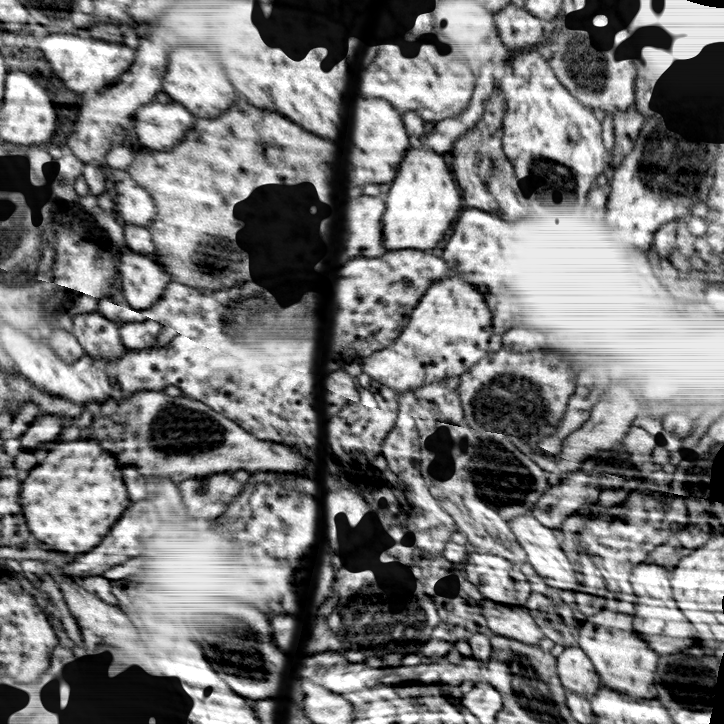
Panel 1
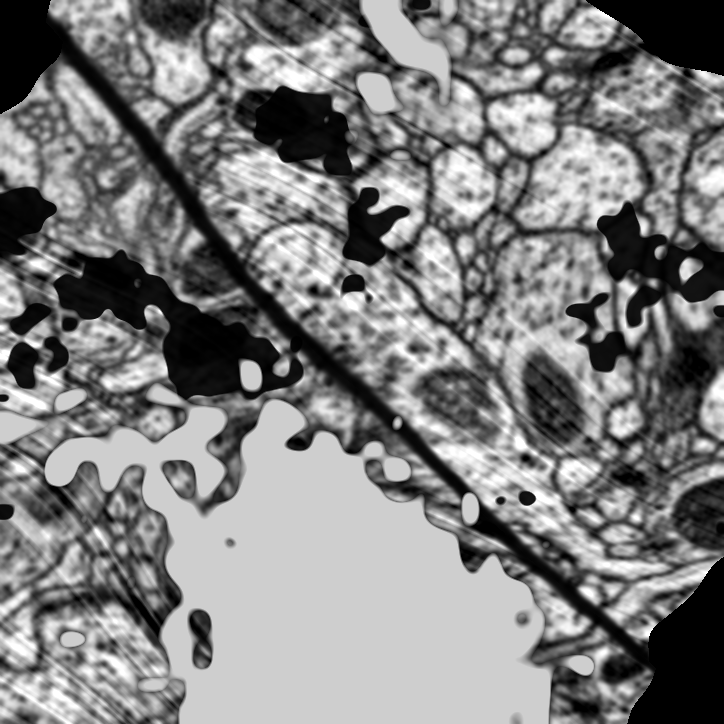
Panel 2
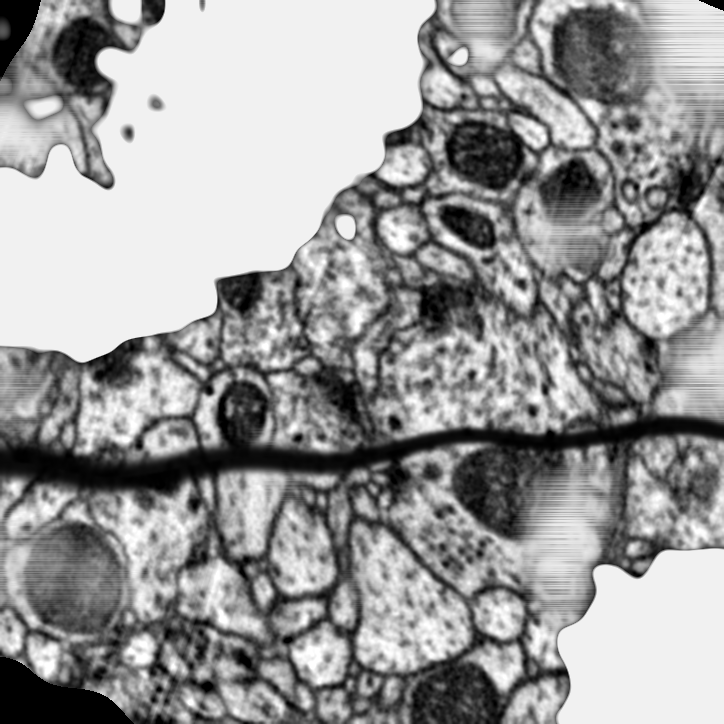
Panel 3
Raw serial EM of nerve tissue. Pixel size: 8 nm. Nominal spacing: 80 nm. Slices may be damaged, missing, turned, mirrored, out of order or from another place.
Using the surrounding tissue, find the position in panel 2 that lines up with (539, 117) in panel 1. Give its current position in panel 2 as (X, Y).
(309, 74)

